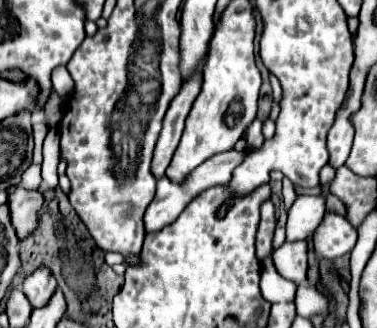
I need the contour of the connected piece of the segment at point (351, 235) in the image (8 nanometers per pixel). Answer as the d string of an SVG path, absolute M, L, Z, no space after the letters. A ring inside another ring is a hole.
M328 210L320 226L312 234L316 260L332 260L350 252L356 244L356 230L348 224L344 216L334 210Z

